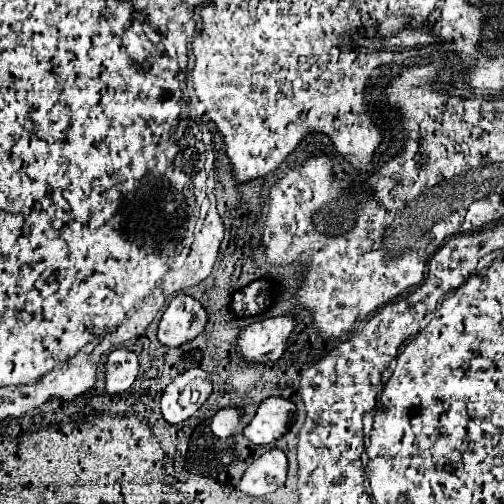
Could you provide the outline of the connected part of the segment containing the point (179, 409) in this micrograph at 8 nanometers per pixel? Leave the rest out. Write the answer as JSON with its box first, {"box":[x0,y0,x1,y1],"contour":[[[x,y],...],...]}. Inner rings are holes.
{"box":[160,369,212,423],"contour":[[[188,369],[180,373],[162,393],[160,409],[168,423],[180,423],[192,417],[212,393],[208,373],[202,369]]]}

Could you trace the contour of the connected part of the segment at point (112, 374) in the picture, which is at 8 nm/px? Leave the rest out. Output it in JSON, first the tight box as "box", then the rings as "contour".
{"box":[104,349,138,393],"contour":[[[116,349],[108,355],[104,375],[106,375],[106,393],[124,393],[136,379],[138,357],[128,349]]]}

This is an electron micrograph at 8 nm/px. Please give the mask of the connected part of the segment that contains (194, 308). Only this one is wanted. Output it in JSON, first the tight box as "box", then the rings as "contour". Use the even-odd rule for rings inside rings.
{"box":[158,295,206,347],"contour":[[[178,295],[164,311],[158,325],[158,339],[168,347],[180,347],[194,339],[206,323],[206,311],[190,295]]]}

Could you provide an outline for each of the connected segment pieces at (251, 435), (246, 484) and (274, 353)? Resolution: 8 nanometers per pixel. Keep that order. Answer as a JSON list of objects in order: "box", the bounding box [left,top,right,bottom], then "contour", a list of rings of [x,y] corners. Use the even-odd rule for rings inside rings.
[{"box":[242,397,296,445],"contour":[[[268,397],[258,405],[256,415],[244,427],[242,435],[256,445],[272,443],[288,431],[288,423],[292,421],[294,411],[296,405],[292,401],[282,397]]]},{"box":[240,449,286,497],"contour":[[[268,449],[246,467],[240,479],[240,491],[252,497],[268,495],[284,483],[286,471],[286,455],[280,449]]]},{"box":[236,315,296,363],"contour":[[[290,315],[260,319],[238,331],[236,351],[250,363],[266,363],[282,357],[286,341],[296,327]]]}]

